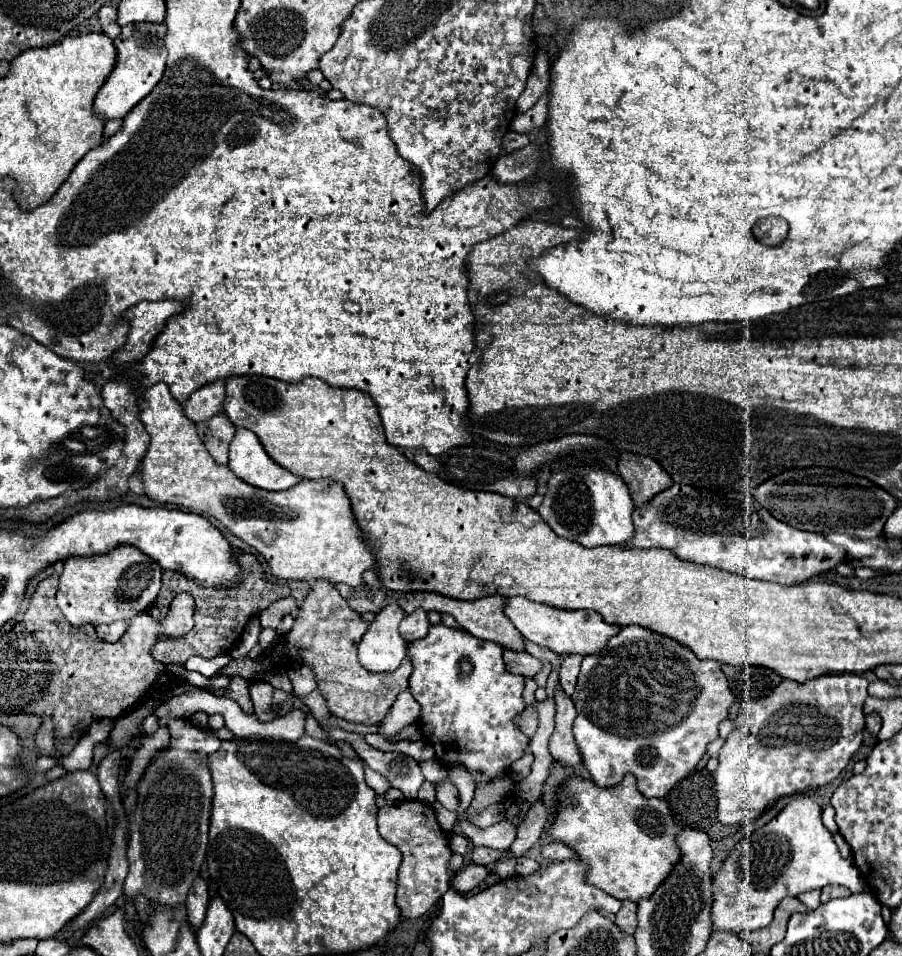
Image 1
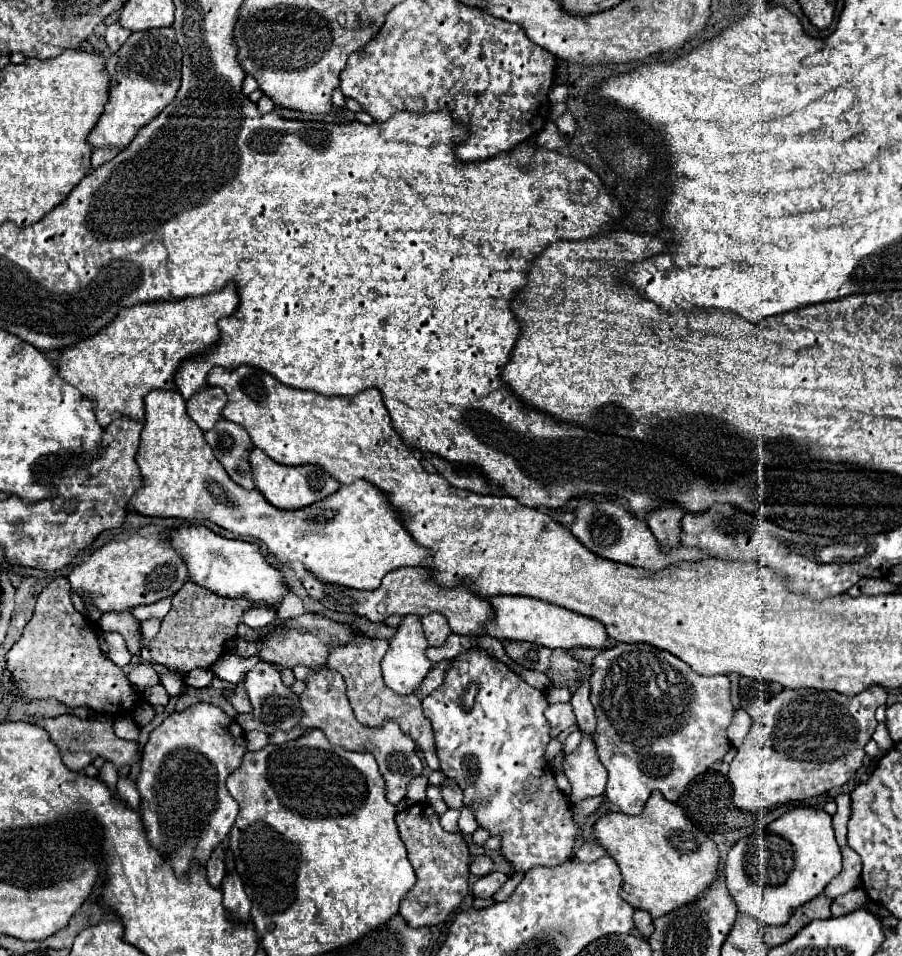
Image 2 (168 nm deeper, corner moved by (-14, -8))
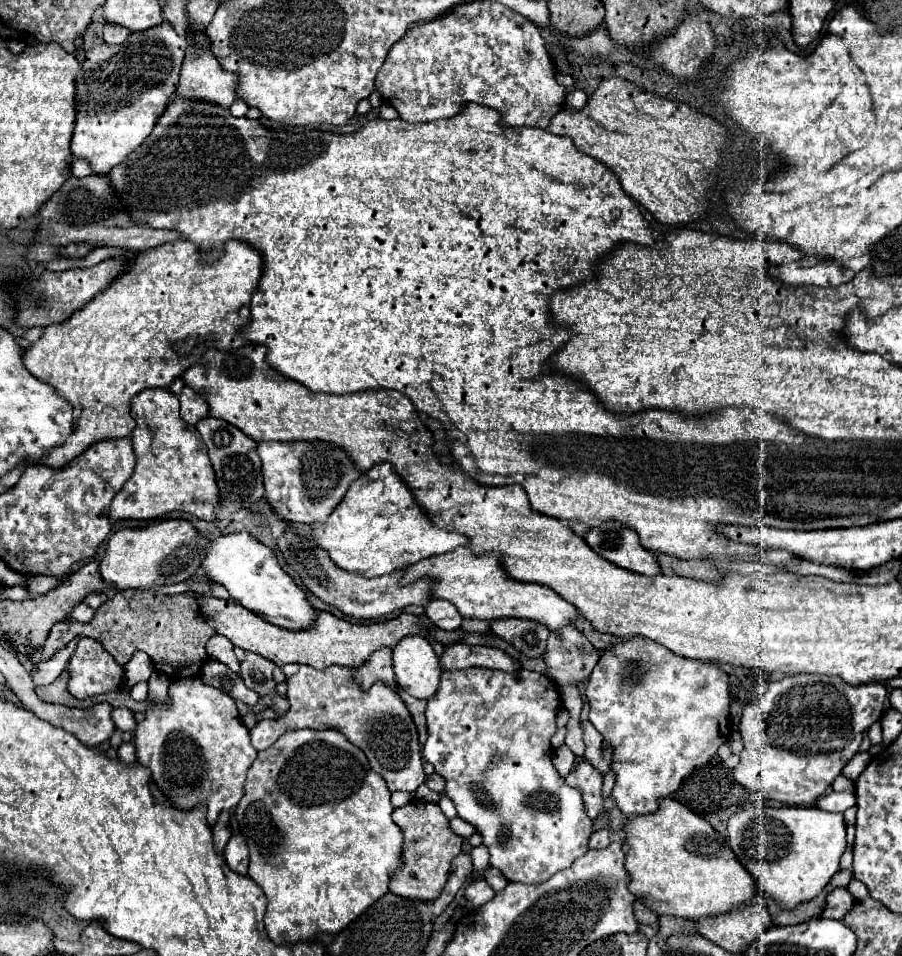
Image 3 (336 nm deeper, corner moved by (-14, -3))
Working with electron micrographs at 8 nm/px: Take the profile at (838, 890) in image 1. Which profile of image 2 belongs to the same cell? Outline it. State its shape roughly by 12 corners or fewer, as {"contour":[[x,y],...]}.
{"contour":[[862,888],[832,900],[832,916],[864,908],[868,896]]}

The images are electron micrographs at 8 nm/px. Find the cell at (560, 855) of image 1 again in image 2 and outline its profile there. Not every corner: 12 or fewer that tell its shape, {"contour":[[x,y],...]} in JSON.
{"contour":[[596,842],[576,850],[578,862],[594,862],[606,854]]}

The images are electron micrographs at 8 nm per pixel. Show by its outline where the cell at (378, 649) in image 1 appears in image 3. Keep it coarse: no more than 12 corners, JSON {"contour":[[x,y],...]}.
{"contour":[[426,637],[392,649],[396,683],[416,699],[436,695],[440,657]]}

